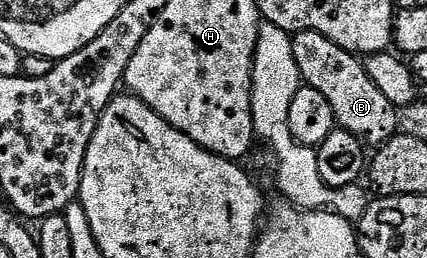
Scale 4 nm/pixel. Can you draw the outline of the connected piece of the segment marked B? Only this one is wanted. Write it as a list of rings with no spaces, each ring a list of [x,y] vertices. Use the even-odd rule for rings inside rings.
[[[316,31],[294,32],[291,44],[293,45],[293,58],[297,61],[299,78],[306,86],[317,89],[317,93],[325,96],[329,106],[333,108],[336,124],[342,130],[353,134],[363,145],[371,149],[378,149],[396,134],[400,112],[373,85],[369,77],[364,60],[360,56],[341,49],[329,37]]]

